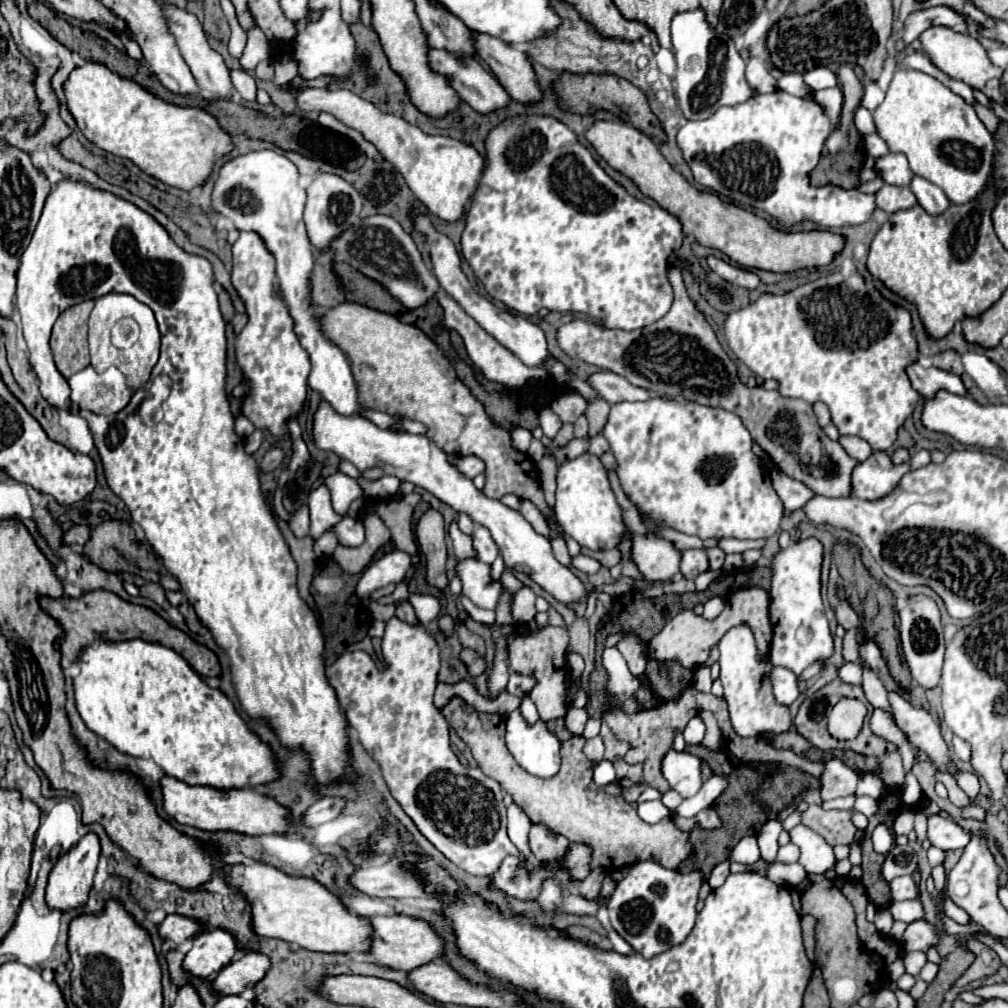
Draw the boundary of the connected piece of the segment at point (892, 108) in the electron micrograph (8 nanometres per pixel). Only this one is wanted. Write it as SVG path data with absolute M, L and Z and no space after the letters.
M896 71L884 101L874 109L872 117L876 133L886 141L888 149L894 153L904 153L912 173L938 185L952 203L968 203L986 189L986 181L990 177L990 159L994 153L990 133L978 119L974 107L968 105L960 95L954 95L938 79L920 71Z

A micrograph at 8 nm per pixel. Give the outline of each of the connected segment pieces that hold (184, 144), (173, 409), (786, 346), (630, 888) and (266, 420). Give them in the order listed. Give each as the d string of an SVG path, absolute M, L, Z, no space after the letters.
M88 61L86 65L76 67L68 75L62 89L64 89L64 99L66 99L68 111L72 113L78 129L90 143L94 143L102 151L130 159L140 171L144 171L146 175L150 175L170 187L190 191L196 185L204 183L212 171L214 161L232 149L230 135L218 127L216 119L210 113L206 113L204 109L198 109L198 107L170 105L170 103L162 101L160 97L154 97L152 93L148 93L134 81L118 77L106 65Z
M62 177L56 189L46 197L32 241L20 255L20 267L16 271L16 307L28 345L30 369L40 379L42 397L58 409L68 409L70 387L52 359L48 345L52 325L68 307L108 293L128 293L154 311L162 347L152 377L168 375L172 379L172 393L162 403L164 419L154 427L132 419L140 405L138 393L116 415L106 417L82 409L74 411L88 423L102 459L106 483L124 501L132 521L142 527L148 545L166 571L180 583L180 591L186 593L200 623L210 629L216 645L226 651L232 685L246 715L264 719L282 747L308 753L312 789L316 793L338 785L342 777L352 781L356 771L350 757L350 725L340 711L336 691L324 675L322 653L326 639L318 619L298 595L296 563L264 501L258 481L258 463L244 451L242 439L234 433L234 415L224 391L224 319L214 291L212 265L208 259L180 249L166 229L134 203L88 183Z
M854 269L850 275L842 275L842 273L830 273L824 277L818 277L816 281L804 283L800 287L790 289L788 293L782 295L774 295L774 293L762 293L754 303L732 311L726 315L724 321L724 337L726 343L730 347L730 351L760 379L774 379L778 383L778 393L782 397L792 397L792 399L804 399L806 403L814 405L816 401L822 401L828 405L830 409L830 417L832 423L836 425L840 435L858 435L862 439L866 439L870 443L873 451L887 451L895 442L896 431L898 427L902 427L902 423L912 415L916 403L920 401L920 393L916 389L912 389L912 383L906 375L906 367L918 361L918 341L914 337L912 331L912 315L908 309L894 305L890 301L886 301L880 293L868 293L866 291L866 281L864 277Z
M640 861L628 869L628 875L618 883L608 903L610 923L634 947L636 953L642 953L644 957L654 957L670 949L672 945L682 943L692 931L700 887L700 871L682 875L678 871L662 867L660 863Z
M242 231L238 241L232 245L232 257L234 257L232 285L236 287L238 295L246 303L246 313L248 313L248 323L236 337L236 361L248 383L248 393L242 399L242 415L248 417L256 429L268 429L274 437L282 437L288 433L288 421L296 419L304 411L310 359L294 333L294 321L288 313L286 303L282 299L278 299L274 293L274 279L276 279L274 257L272 257L272 253L268 253L264 239L258 233Z

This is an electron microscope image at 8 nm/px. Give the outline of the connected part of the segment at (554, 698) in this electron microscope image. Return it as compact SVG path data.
M544 627L534 631L532 635L520 635L514 631L510 635L508 645L508 657L510 657L510 669L520 675L532 675L536 679L536 685L530 689L528 697L538 707L542 721L554 721L568 713L568 705L564 705L564 681L566 681L566 631L562 627Z

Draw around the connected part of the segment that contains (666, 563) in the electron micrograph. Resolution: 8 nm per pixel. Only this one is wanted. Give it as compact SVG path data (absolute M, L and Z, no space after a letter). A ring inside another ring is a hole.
M632 535L632 547L634 561L648 581L668 581L678 573L680 551L670 541Z

